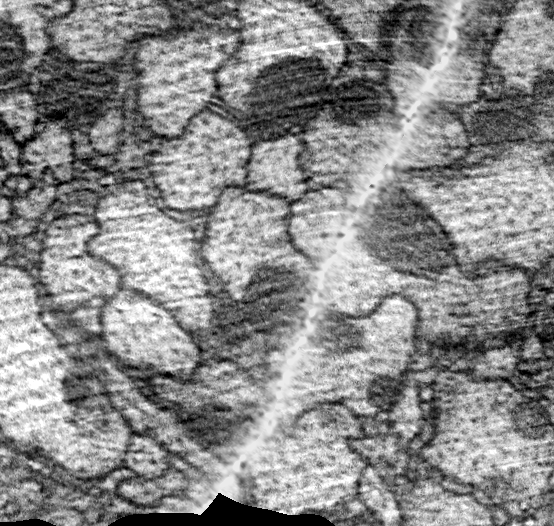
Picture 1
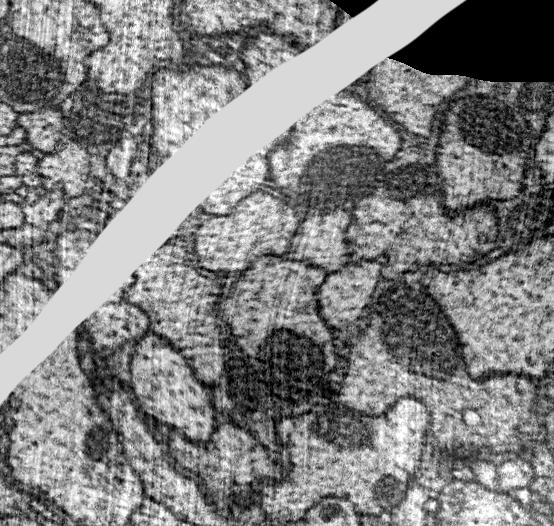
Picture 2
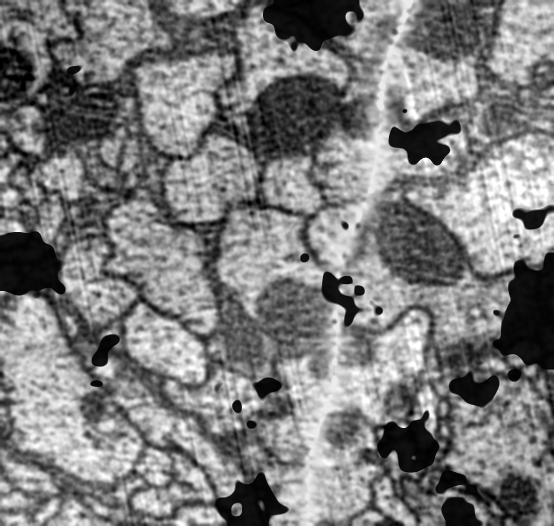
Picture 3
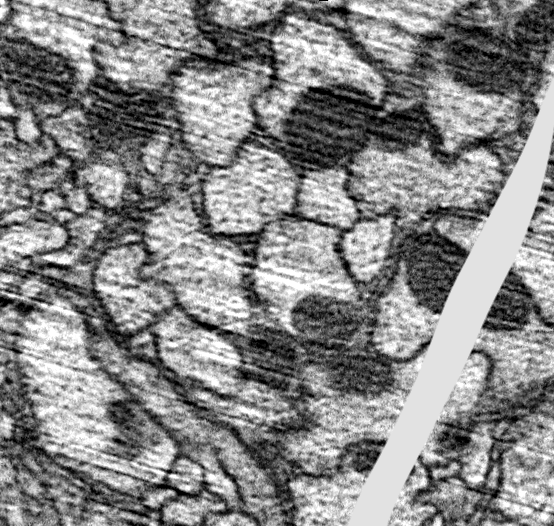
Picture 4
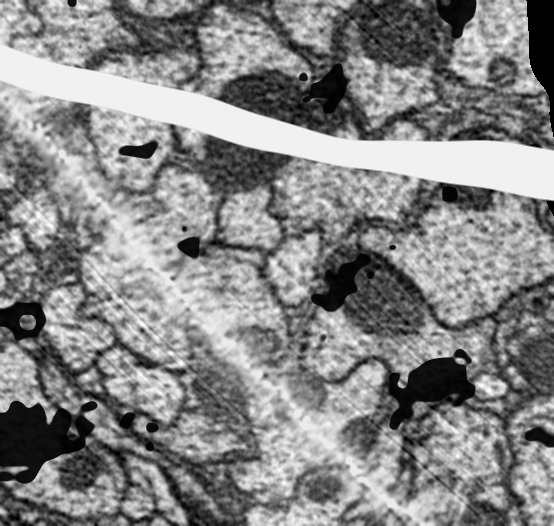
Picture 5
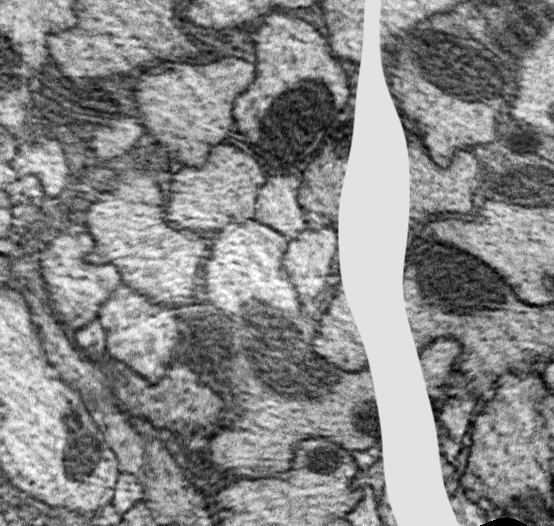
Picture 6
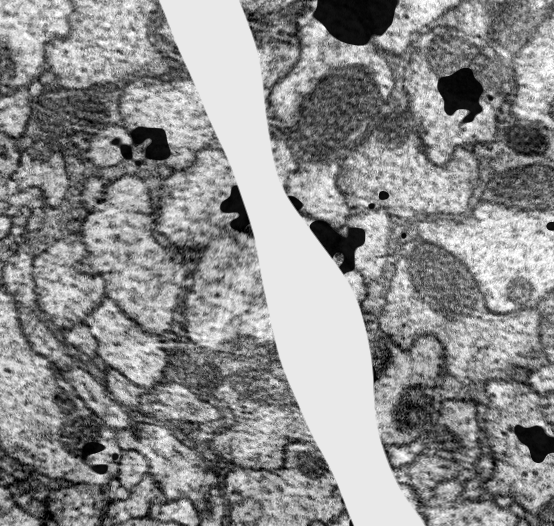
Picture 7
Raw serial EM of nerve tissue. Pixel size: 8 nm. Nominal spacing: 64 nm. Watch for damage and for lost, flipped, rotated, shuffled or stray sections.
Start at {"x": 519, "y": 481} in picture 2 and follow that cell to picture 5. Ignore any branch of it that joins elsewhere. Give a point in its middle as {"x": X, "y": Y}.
{"x": 488, "y": 387}

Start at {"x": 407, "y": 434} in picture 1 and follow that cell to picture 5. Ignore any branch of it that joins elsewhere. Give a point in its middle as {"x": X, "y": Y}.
{"x": 385, "y": 459}

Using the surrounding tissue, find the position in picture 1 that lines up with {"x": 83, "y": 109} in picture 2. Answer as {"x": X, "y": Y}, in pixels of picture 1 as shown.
{"x": 53, "y": 80}

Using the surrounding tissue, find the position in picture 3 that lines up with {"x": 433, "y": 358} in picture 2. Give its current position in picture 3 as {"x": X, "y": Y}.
{"x": 437, "y": 265}

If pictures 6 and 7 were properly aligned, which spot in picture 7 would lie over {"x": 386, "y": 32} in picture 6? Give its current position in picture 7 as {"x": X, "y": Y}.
{"x": 413, "y": 28}

